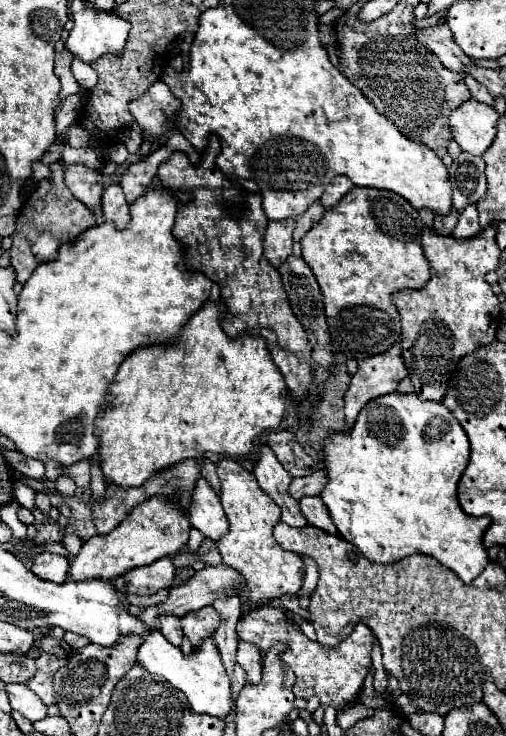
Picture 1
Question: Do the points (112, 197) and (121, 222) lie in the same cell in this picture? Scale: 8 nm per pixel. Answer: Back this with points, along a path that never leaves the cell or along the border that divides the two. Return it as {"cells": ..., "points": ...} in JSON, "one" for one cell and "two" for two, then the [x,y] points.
{"cells":"one","points":[[115,210]]}

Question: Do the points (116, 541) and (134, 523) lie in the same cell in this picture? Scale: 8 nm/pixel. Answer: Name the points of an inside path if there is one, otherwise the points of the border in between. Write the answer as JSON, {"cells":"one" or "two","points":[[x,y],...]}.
{"cells":"one","points":[[122,533]]}

